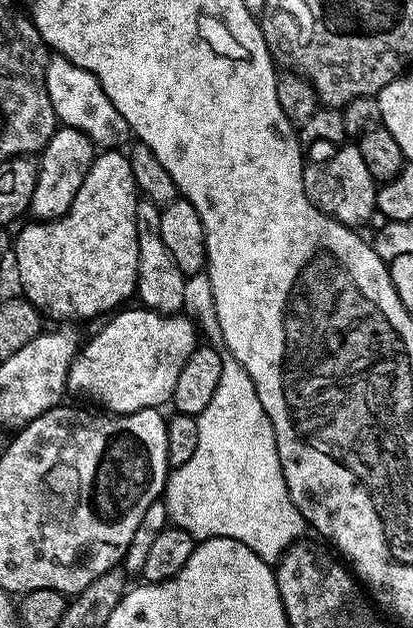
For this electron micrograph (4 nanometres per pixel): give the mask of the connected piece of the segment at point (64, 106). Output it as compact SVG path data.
M52 55L47 61L45 86L49 90L49 102L55 111L55 119L62 127L81 130L81 134L89 137L99 150L119 150L124 147L123 143L128 143L132 135L131 127L125 118L121 118L117 106L109 102L109 94L101 90L101 82L97 82L89 70L81 70L81 66L69 62L61 55Z

